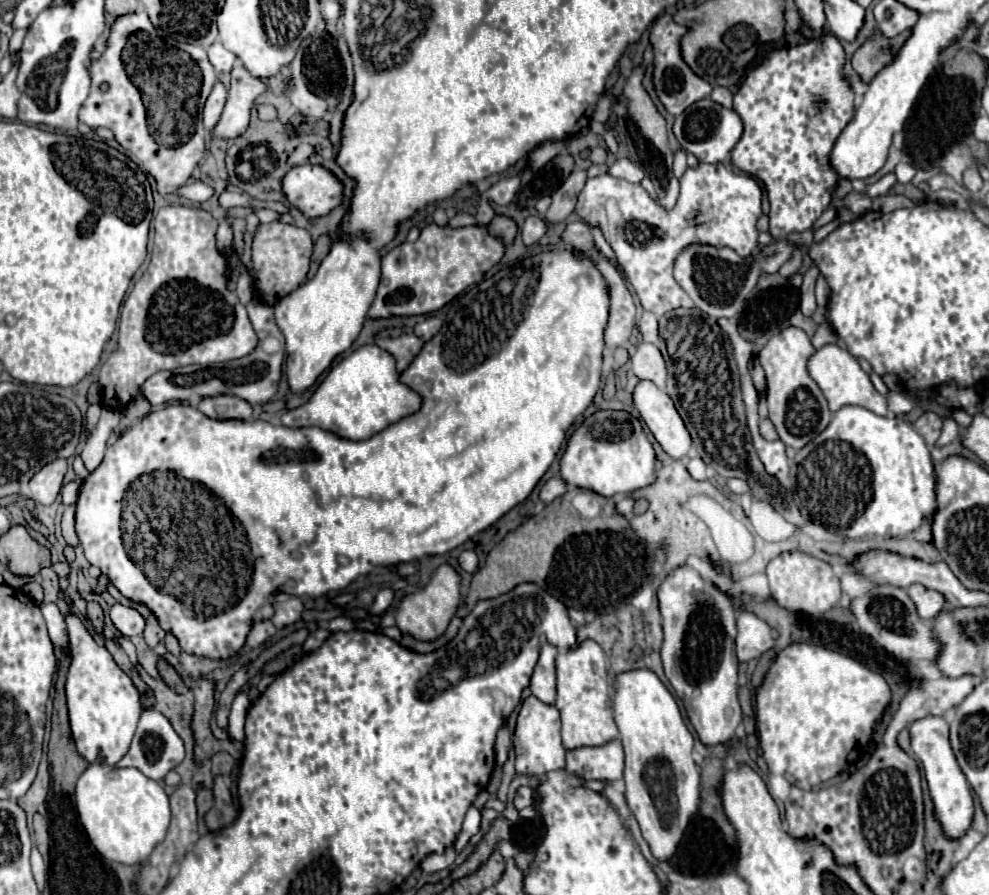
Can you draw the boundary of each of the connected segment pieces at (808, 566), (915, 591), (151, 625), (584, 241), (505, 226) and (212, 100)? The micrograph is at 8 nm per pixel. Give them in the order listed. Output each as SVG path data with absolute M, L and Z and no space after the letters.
M786 551L770 561L766 569L770 581L770 593L780 607L788 611L802 611L808 615L822 615L840 601L840 579L830 563L816 559L802 551Z
M916 583L916 585L908 587L908 595L916 603L916 609L918 609L920 617L926 619L926 621L934 621L944 611L946 599L944 599L942 593L934 591L934 589L926 589L926 587Z
M144 609L144 615L146 615L146 629L144 629L144 641L150 649L154 649L164 637L166 637L166 631L160 627L158 619L154 613L150 613L148 609Z
M582 221L570 223L562 237L564 237L564 243L572 245L574 251L592 251L594 253L592 233L590 233L590 227L586 223L582 223Z
M496 215L492 221L490 221L490 233L498 235L506 245L512 243L514 239L514 219L506 217L506 215Z
M216 81L206 105L204 105L204 127L206 129L212 129L218 119L220 119L220 113L224 109L224 103L226 103L226 95L228 95L228 89L222 85L222 81Z

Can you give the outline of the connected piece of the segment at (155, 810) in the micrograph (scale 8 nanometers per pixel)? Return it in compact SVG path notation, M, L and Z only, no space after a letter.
M102 759L88 765L76 783L76 809L96 851L116 863L138 865L166 837L170 805L164 787L138 769L120 769Z

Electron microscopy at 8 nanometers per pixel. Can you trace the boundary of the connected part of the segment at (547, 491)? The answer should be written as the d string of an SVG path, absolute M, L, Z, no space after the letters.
M556 475L544 483L544 487L540 489L540 499L544 503L552 503L556 497L560 497L564 493L566 493L566 481L560 475Z

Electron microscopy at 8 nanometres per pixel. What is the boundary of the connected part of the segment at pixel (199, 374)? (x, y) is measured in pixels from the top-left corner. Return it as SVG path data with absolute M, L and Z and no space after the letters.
M252 299L248 305L248 317L254 325L254 331L258 333L260 341L258 347L234 361L226 363L212 363L212 365L188 365L180 367L174 371L160 371L152 375L144 387L142 393L144 397L156 407L156 405L166 405L166 403L186 403L192 397L204 399L204 397L214 397L214 395L234 395L250 405L264 405L272 399L272 395L278 389L278 381L282 375L282 359L284 359L284 335L280 333L276 321L274 321L274 307L266 305L258 299Z

